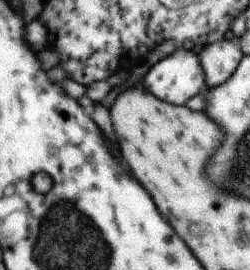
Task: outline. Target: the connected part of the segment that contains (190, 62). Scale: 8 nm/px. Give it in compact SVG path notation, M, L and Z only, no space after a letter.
M185 47L158 60L145 72L142 88L162 101L182 106L190 97L206 89L198 54Z

